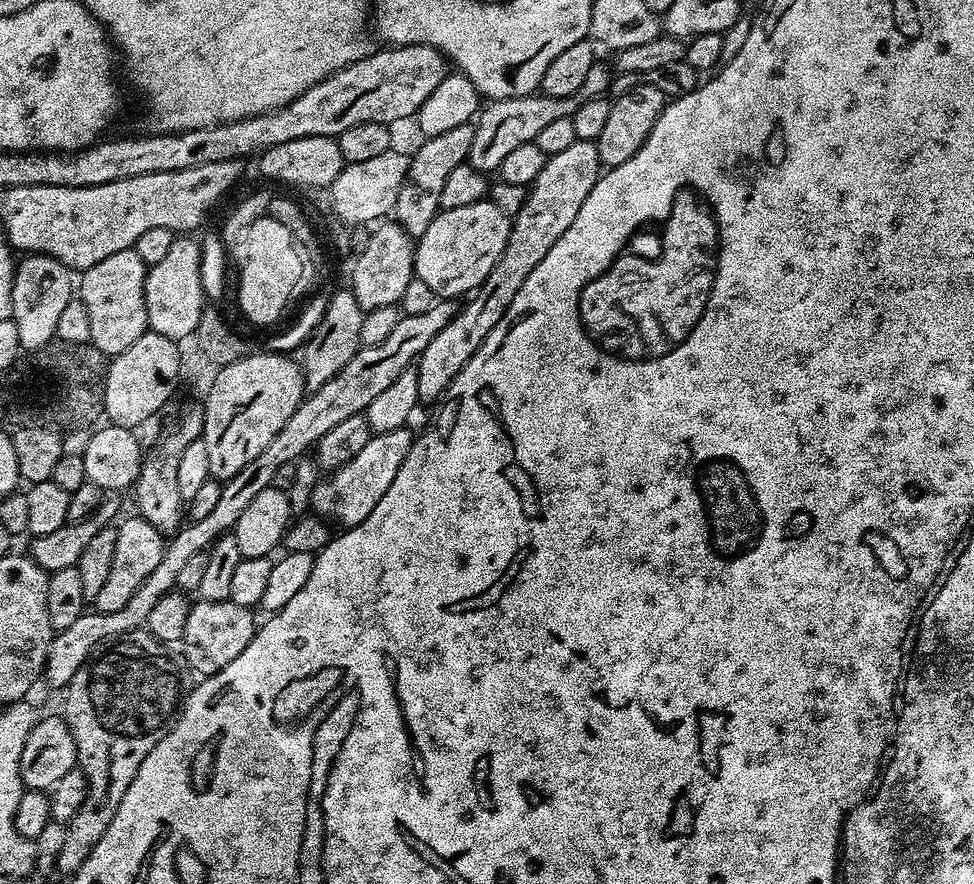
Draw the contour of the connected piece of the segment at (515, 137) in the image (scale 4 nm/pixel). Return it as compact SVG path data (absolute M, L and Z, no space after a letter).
M597 62L594 66L590 66L590 70L586 73L586 79L582 81L582 86L578 86L578 90L573 96L554 98L543 94L533 94L491 101L479 113L478 119L475 121L474 142L468 151L467 163L472 164L474 170L479 172L495 173L500 167L502 158L506 158L506 154L511 154L517 146L535 142L545 126L552 124L557 118L574 115L577 104L590 102L590 98L605 95L609 91L607 88L610 88L608 68L604 62Z

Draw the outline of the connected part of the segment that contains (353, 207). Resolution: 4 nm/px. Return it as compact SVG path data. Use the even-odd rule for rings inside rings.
M389 150L386 154L378 154L367 162L345 163L338 178L330 185L332 208L338 219L345 220L349 226L368 226L373 222L383 221L387 217L384 215L387 212L389 215L395 209L398 190L402 190L410 159L407 151L396 151Z

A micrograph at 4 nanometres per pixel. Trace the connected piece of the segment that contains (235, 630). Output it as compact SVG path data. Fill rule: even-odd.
M197 599L189 607L184 627L183 663L187 667L189 664L200 678L213 676L215 672L222 670L222 666L230 666L230 662L234 662L234 658L238 658L238 654L242 654L242 650L246 650L246 646L250 646L250 642L256 638L258 620L252 615L253 609L238 606L229 599L222 602Z

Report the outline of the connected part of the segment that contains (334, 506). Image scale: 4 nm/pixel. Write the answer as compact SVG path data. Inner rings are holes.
M405 426L389 432L377 432L368 441L350 462L340 468L331 469L325 478L317 479L310 508L315 515L331 522L341 524L341 529L347 530L360 524L380 504L382 494L390 490L390 482L397 480L398 466L406 462L406 454L410 454L410 446L414 439L411 427ZM333 520L333 521L332 521Z

